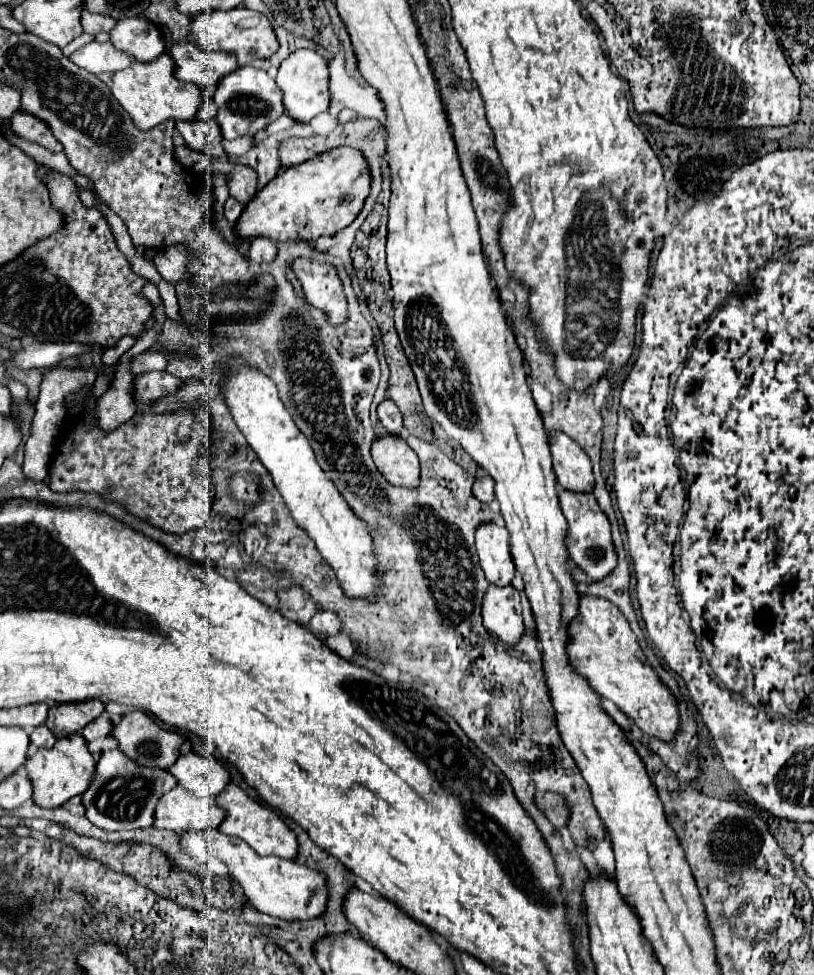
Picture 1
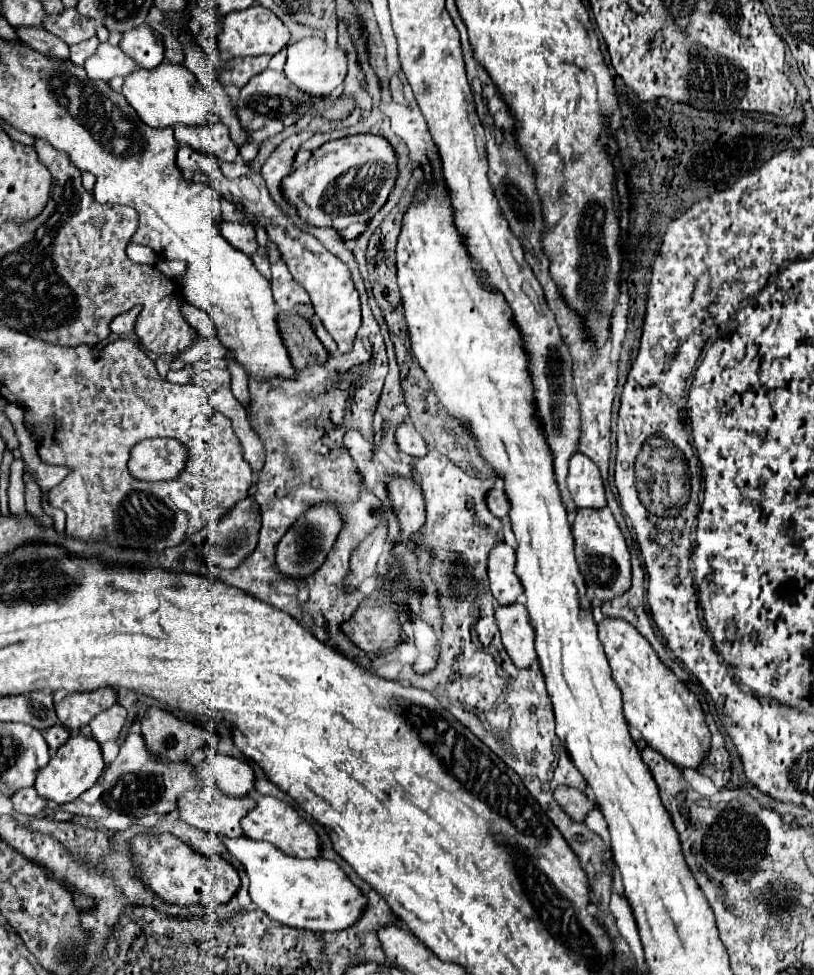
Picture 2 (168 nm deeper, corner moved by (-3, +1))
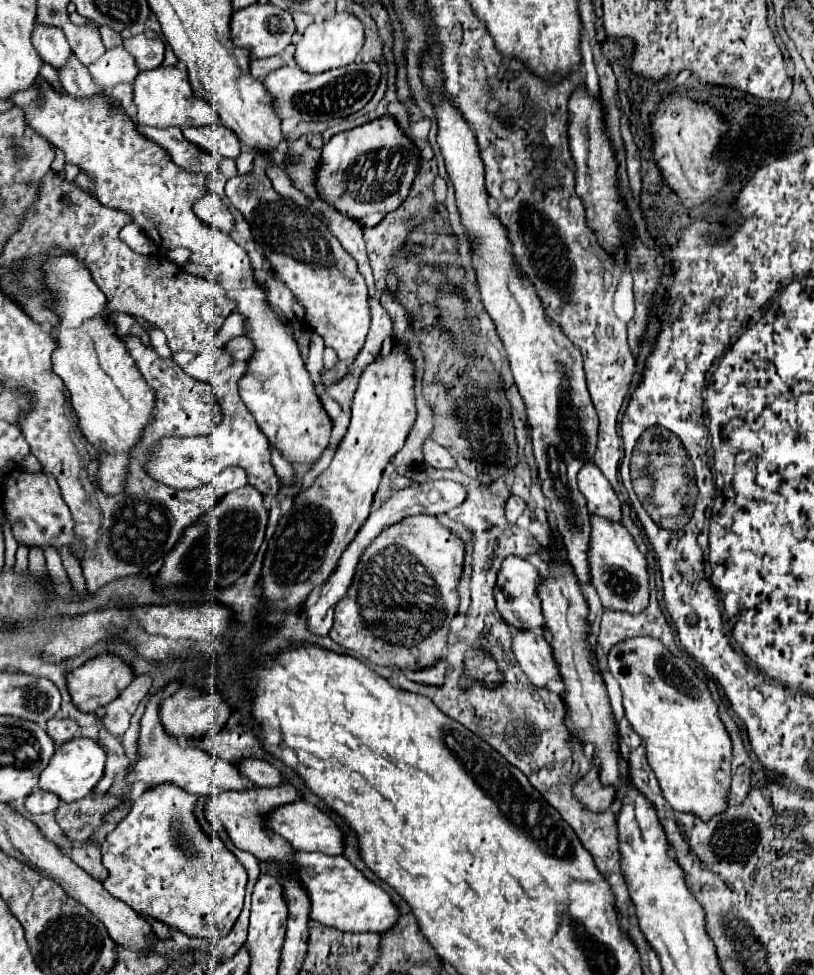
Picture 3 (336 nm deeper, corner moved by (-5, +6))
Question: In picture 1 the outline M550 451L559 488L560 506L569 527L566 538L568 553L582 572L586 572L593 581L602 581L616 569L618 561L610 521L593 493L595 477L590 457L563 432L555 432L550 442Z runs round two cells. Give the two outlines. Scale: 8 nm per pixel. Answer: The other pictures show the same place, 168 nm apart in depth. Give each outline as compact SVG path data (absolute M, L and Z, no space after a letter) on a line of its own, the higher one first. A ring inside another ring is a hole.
M555 432L550 451L558 488L569 492L593 493L593 466L590 457L578 443L563 432Z
M559 488L562 513L568 523L567 550L576 567L596 582L609 576L618 565L610 521L601 510L594 493L569 492Z

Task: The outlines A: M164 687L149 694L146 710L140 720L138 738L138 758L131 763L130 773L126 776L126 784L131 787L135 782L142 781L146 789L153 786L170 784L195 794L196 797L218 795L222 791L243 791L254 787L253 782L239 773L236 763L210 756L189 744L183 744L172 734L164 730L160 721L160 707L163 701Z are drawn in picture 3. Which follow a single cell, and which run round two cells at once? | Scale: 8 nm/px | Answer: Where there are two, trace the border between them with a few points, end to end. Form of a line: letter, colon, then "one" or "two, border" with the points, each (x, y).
A: one

